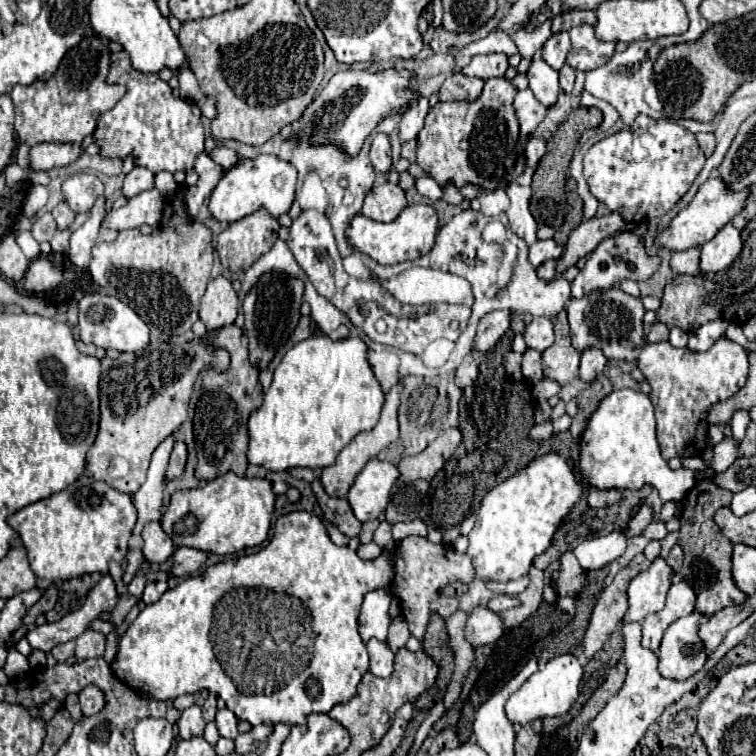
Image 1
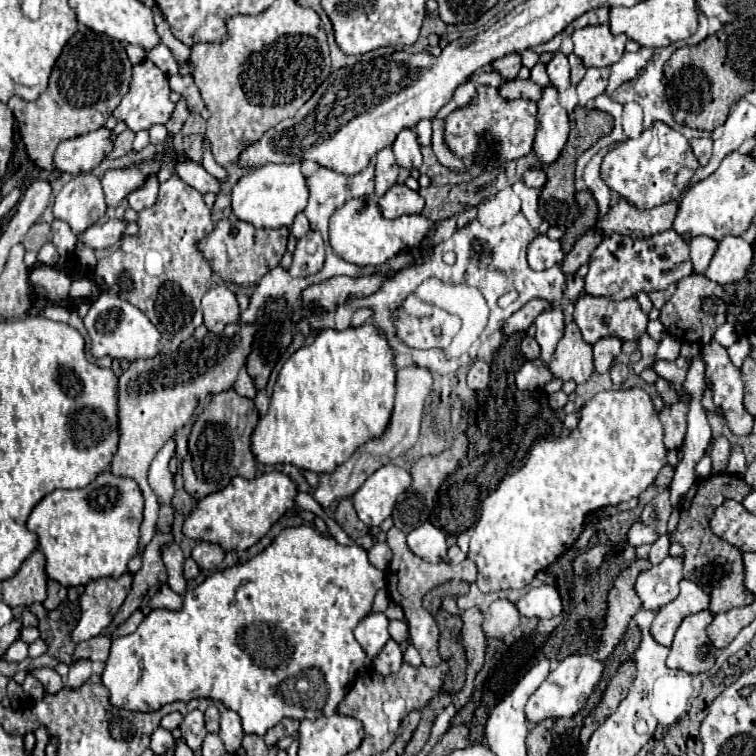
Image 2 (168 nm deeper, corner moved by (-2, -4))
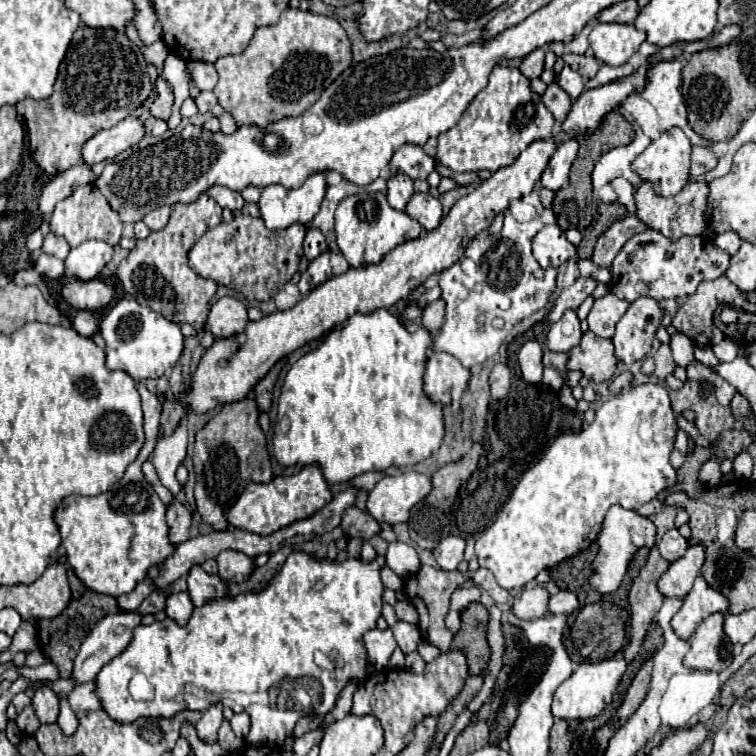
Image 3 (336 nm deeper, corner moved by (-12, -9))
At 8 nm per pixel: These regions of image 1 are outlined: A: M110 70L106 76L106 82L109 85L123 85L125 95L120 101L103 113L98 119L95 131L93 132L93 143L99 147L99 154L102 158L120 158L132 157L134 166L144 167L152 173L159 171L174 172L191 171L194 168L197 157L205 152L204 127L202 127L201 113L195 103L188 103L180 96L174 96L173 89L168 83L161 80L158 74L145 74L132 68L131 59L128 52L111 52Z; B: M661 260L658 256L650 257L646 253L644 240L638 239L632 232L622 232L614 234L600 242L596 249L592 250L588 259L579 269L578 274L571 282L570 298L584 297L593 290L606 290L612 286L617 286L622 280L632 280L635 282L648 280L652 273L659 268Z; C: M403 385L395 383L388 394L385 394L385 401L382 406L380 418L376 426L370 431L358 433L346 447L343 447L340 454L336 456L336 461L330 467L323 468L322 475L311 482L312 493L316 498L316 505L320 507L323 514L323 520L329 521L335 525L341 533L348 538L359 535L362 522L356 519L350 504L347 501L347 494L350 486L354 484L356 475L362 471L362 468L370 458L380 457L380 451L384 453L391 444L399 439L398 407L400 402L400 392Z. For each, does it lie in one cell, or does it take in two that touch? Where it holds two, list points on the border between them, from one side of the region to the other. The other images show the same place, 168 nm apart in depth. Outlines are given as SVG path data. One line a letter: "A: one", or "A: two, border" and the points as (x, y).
A: one
B: one
C: two, border (319, 478), (323, 490), (329, 496), (346, 498)

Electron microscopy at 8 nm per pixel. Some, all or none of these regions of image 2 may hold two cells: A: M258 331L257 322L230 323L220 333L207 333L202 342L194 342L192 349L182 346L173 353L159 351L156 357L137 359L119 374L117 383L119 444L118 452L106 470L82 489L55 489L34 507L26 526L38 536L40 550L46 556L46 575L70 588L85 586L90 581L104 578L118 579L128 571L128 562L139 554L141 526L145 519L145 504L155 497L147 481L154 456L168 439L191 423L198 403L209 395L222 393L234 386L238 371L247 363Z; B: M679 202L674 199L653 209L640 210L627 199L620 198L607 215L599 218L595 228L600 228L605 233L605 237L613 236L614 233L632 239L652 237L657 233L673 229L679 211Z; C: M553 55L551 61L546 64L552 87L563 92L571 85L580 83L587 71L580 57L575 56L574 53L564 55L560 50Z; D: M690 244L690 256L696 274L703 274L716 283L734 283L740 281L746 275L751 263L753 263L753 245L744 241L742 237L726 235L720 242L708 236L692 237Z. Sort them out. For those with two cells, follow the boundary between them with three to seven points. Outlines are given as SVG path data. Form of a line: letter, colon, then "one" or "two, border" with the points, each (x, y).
A: two, border (108, 470), (114, 474), (127, 475), (133, 478), (146, 501)
B: one
C: two, border (567, 55), (570, 70), (571, 84)
D: two, border (719, 242), (711, 258), (703, 274)

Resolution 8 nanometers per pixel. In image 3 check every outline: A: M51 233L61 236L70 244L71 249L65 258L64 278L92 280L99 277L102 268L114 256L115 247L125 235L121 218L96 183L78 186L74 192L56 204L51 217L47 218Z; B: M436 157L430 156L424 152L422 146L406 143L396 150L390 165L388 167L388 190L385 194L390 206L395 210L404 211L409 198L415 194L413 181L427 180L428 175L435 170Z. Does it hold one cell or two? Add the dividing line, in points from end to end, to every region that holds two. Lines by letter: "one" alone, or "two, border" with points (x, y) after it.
A: two, border (114, 247), (103, 239), (90, 238), (71, 248)
B: two, border (388, 174), (395, 171), (403, 171), (412, 181)

